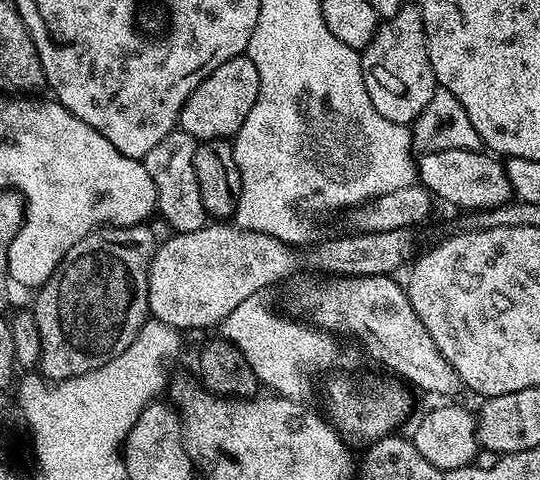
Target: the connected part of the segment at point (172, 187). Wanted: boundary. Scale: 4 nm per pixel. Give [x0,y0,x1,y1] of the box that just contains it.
[142,130,209,234]

